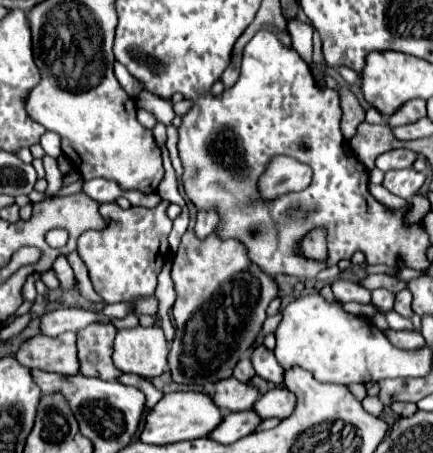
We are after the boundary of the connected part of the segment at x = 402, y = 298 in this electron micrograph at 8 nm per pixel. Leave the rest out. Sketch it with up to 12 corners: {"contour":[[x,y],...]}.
{"contour":[[408,290],[396,294],[394,310],[412,318],[412,294]]}

